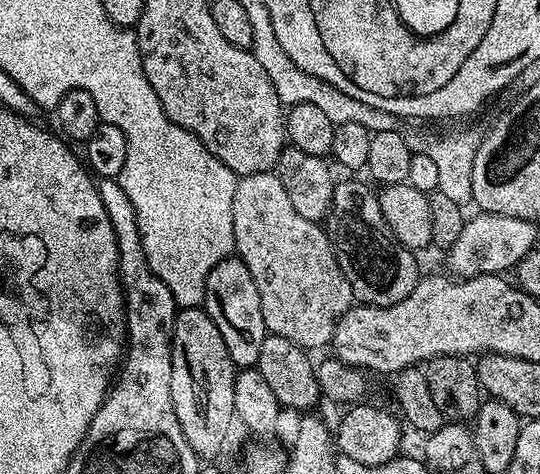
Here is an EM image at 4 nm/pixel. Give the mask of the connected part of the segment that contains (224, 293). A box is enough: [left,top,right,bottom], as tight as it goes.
[202,256,266,368]

